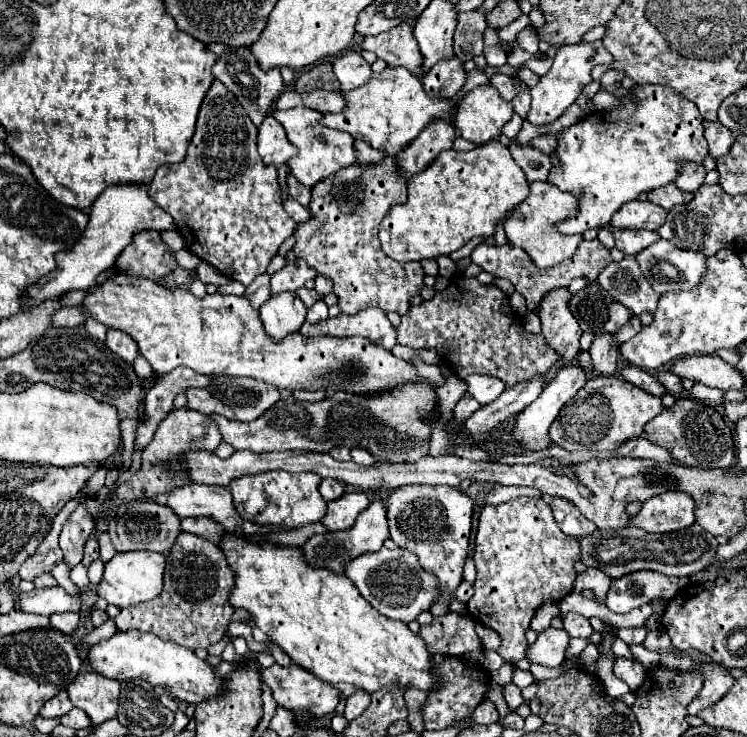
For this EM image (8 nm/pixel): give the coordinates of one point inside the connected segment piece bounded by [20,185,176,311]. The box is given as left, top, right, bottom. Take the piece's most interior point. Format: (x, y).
(119, 212)

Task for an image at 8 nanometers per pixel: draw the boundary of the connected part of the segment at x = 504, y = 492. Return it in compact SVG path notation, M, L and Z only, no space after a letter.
M500 487L500 489L492 489L486 501L490 505L496 505L496 503L502 503L514 497L542 497L542 493L536 489L526 489L526 487Z

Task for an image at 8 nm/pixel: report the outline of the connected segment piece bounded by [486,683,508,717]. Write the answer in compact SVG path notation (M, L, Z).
M492 683L492 685L490 685L486 699L494 701L494 705L496 705L496 709L498 709L498 713L500 713L502 717L508 715L508 705L506 705L506 701L504 701L504 697L502 697L502 687L500 687L498 683Z

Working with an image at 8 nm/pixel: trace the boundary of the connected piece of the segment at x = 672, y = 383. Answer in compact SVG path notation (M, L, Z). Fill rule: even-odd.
M668 371L658 373L658 381L660 381L660 383L662 383L670 393L674 393L674 395L682 395L682 393L684 393L682 379L680 379L680 377L676 377L674 373L668 373Z

